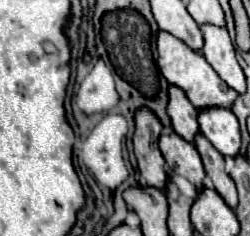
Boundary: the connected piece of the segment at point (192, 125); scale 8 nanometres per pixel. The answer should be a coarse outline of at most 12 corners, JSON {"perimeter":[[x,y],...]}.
{"perimeter":[[169,86],[167,114],[173,130],[193,142],[199,130],[195,106]]}

